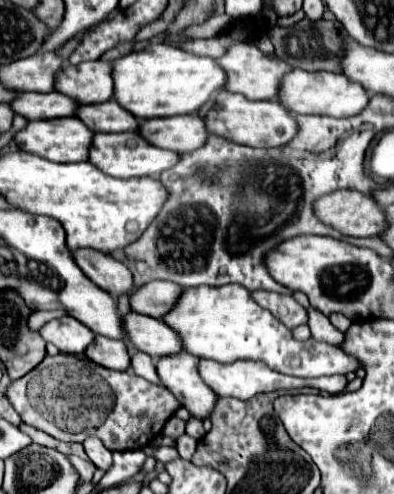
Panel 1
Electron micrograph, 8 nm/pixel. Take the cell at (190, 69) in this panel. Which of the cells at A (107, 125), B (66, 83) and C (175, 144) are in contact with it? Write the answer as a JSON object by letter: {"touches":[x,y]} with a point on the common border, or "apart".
{"A":{"touches":[125,109]},"B":{"touches":[112,80]},"C":{"touches":[168,116]}}

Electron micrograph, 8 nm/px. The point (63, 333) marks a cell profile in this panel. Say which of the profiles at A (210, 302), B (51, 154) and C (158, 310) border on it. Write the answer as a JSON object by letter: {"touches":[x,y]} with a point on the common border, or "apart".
{"A":"apart","B":"apart","C":"apart"}

